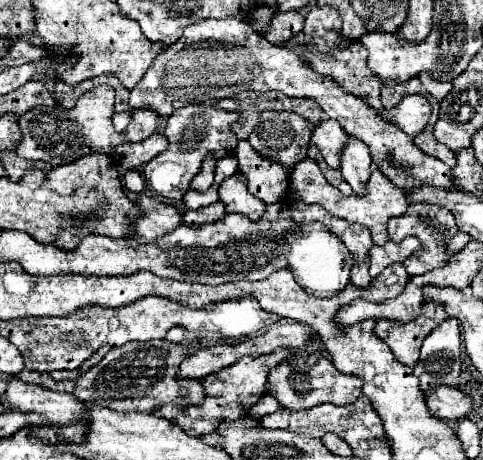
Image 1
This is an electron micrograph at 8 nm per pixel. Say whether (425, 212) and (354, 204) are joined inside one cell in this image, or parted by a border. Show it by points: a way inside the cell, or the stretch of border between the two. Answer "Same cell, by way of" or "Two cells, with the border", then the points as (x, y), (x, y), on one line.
Two cells, with the border (390, 240), (388, 236), (388, 220), (391, 217), (398, 217), (404, 215), (407, 212), (408, 204)

